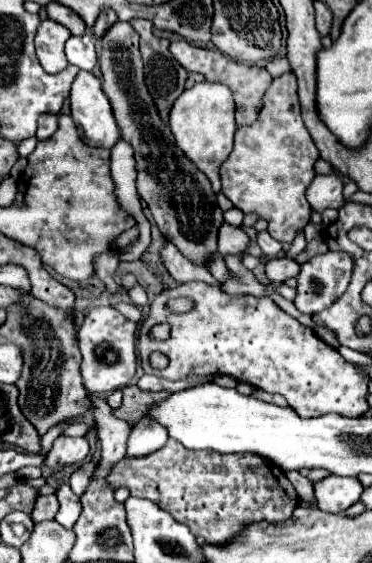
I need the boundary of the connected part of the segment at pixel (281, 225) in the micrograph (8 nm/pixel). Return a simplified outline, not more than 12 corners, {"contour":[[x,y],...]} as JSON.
{"contour":[[297,78],[265,92],[236,130],[223,192],[293,242],[311,216],[319,150],[299,114]]}

